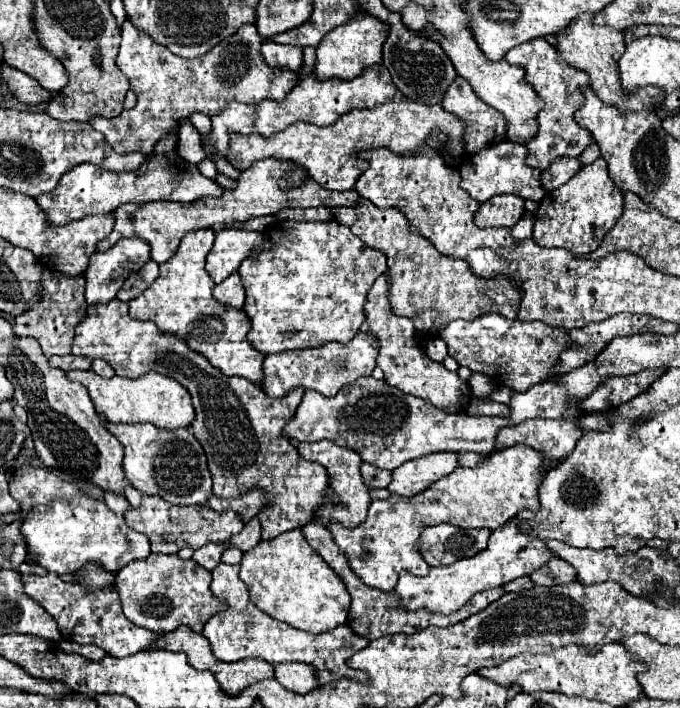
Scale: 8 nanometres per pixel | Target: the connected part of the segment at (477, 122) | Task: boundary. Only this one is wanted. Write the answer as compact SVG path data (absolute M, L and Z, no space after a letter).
M457 78L449 86L443 108L465 122L463 146L467 154L477 154L477 150L507 140L507 120L503 120L503 116L495 108L487 106L463 78Z

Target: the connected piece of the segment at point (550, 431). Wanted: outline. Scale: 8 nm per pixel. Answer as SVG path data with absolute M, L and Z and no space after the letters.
M533 418L499 430L497 450L515 444L525 444L543 452L547 460L563 460L569 452L573 452L579 438L581 430L577 428L577 418L573 420Z

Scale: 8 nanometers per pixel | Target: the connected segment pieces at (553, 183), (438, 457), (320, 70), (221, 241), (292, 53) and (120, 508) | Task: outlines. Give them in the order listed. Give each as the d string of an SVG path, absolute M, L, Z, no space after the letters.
M559 158L541 174L541 184L547 192L551 192L565 184L569 180L569 174L577 174L579 168L581 164L577 158Z
M439 452L423 456L419 460L405 462L393 472L393 480L387 488L391 490L391 494L415 496L433 482L437 482L439 478L451 474L459 466L457 458L459 454L455 452Z
M367 12L359 14L359 18L351 18L351 22L345 22L343 26L337 26L331 30L323 42L317 46L317 62L315 62L315 76L319 80L327 78L341 78L341 80L351 80L371 64L381 64L381 50L383 42L387 38L389 24L381 22L379 18L369 16Z
M225 228L217 232L215 244L207 254L205 270L215 280L215 284L223 282L229 274L237 272L239 264L245 258L255 258L263 246L263 236L259 232Z
M263 42L261 54L267 60L269 66L273 68L289 68L289 70L299 70L303 64L303 50L297 46L285 46L285 44L275 44L275 42Z
M103 491L103 495L104 502L111 511L115 512L115 514L119 516L125 514L129 506L129 502L124 496L109 491Z

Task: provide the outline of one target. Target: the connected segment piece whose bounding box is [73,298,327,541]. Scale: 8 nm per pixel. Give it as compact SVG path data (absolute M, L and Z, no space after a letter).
M117 298L107 302L107 306L91 306L91 336L75 336L73 354L91 360L101 358L123 378L159 372L183 384L193 396L195 420L191 430L207 454L213 494L219 498L235 498L251 488L263 488L271 494L271 506L259 514L261 540L273 540L315 518L315 508L321 504L323 490L327 490L327 470L317 462L301 458L295 444L283 438L283 426L295 416L305 392L303 388L283 398L269 398L257 384L245 378L223 376L221 370L215 370L207 358L195 354L183 340L159 332L153 322L131 320L127 304Z

